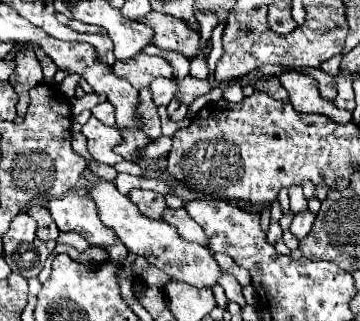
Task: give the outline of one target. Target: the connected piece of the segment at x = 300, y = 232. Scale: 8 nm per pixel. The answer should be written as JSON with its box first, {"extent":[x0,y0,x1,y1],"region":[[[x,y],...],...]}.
{"extent":[291,210,315,240],"region":[[[307,210],[307,212],[301,212],[301,214],[295,214],[293,224],[291,224],[291,234],[293,234],[297,240],[303,240],[303,238],[311,232],[313,220],[315,220],[315,214],[311,214],[309,210]]]}

